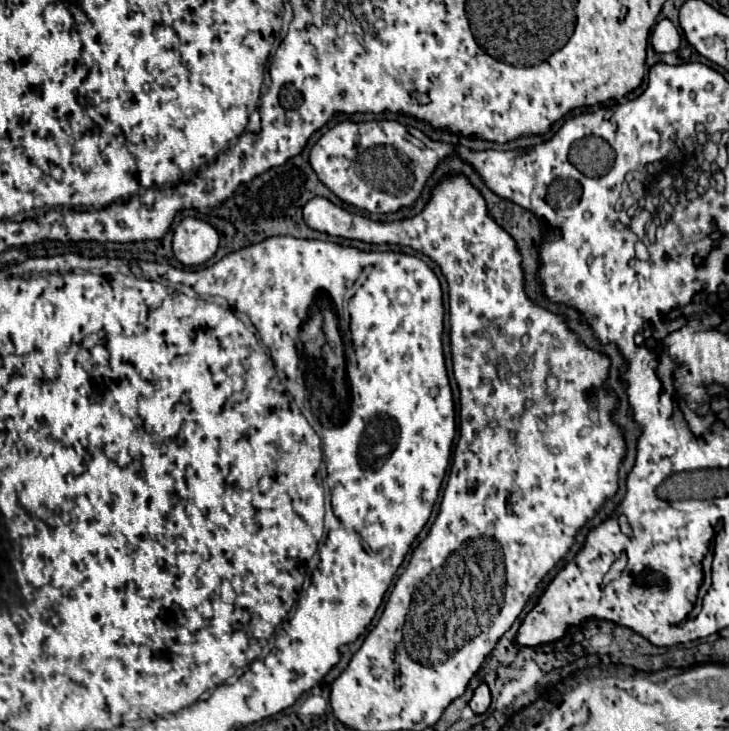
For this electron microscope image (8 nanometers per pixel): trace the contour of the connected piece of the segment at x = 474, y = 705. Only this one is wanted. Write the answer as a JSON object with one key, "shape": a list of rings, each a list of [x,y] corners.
{"shape":[[[483,683],[483,685],[479,685],[479,687],[475,689],[475,695],[473,695],[469,707],[473,709],[473,713],[481,715],[481,713],[487,711],[489,703],[491,703],[491,693],[489,693],[489,687]]]}

